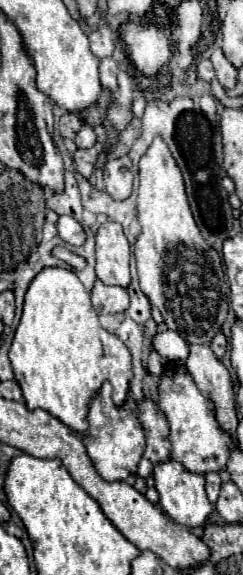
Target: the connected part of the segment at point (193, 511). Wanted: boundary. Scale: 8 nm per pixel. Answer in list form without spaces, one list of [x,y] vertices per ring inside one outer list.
[[[168,459],[164,463],[156,463],[154,465],[154,471],[152,471],[152,477],[156,481],[156,491],[160,493],[160,505],[162,509],[180,525],[186,525],[186,527],[196,527],[196,525],[204,525],[208,515],[212,513],[212,503],[208,501],[206,497],[206,491],[204,491],[204,475],[196,475],[196,473],[190,473],[182,467],[182,463],[178,463],[176,459]]]

